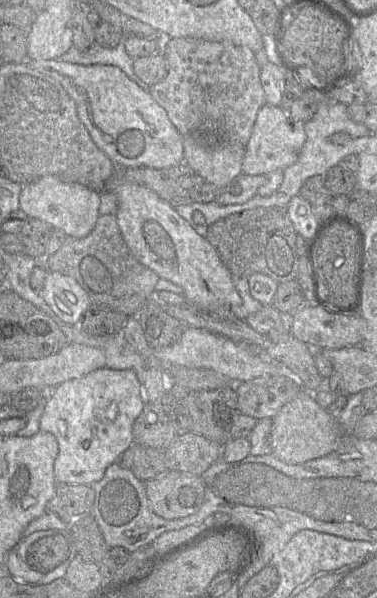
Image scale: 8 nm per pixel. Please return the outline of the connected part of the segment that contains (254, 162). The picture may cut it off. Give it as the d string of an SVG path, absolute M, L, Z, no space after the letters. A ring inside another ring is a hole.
M265 103L258 111L252 134L245 148L242 173L267 175L276 170L285 170L297 161L305 141L304 122L293 118L282 107Z

